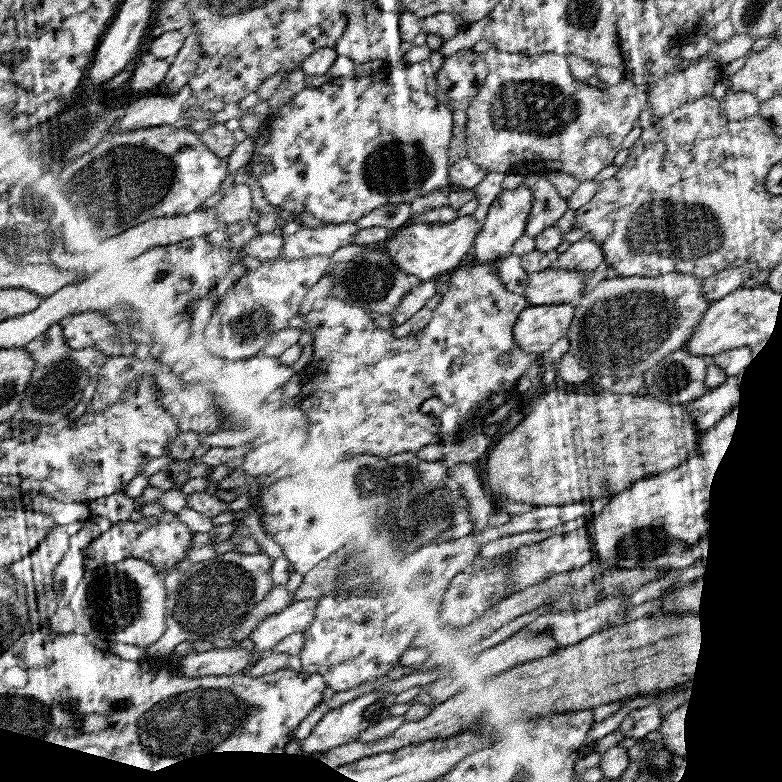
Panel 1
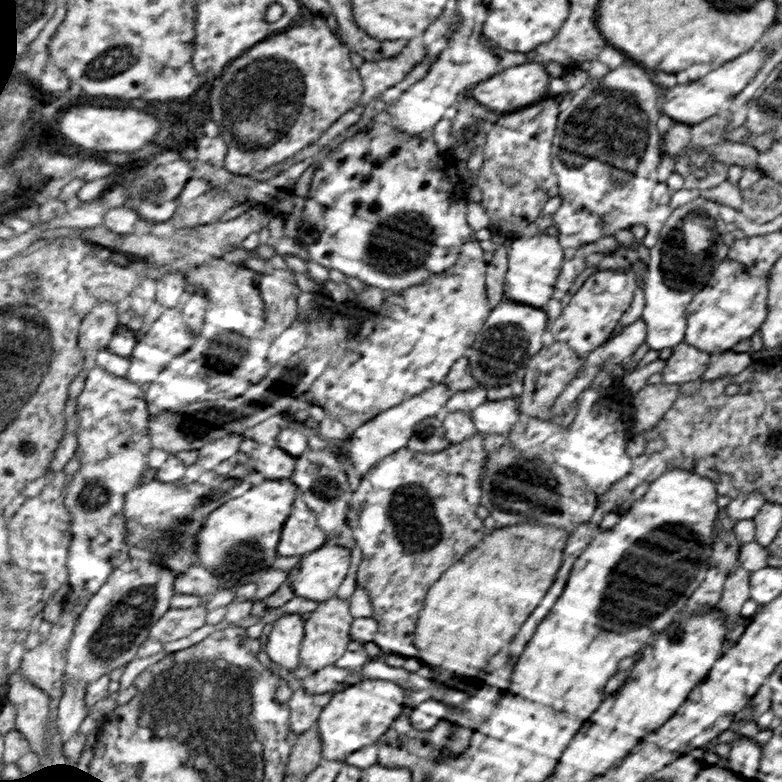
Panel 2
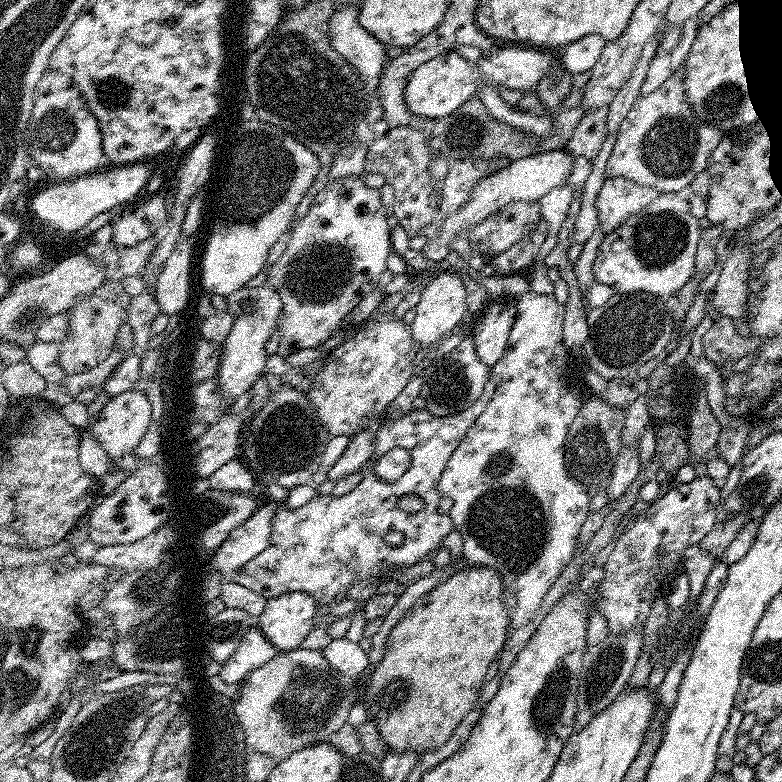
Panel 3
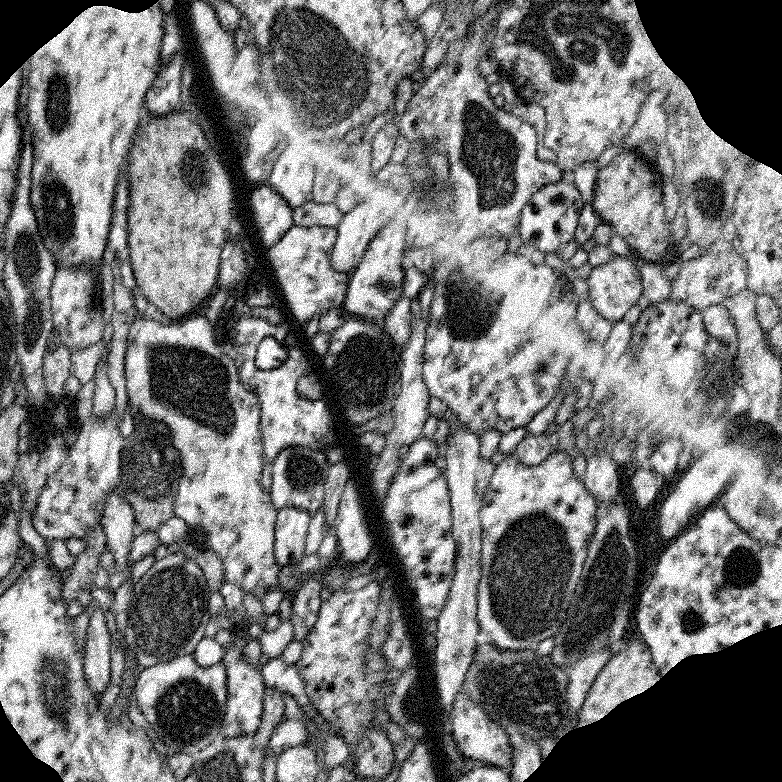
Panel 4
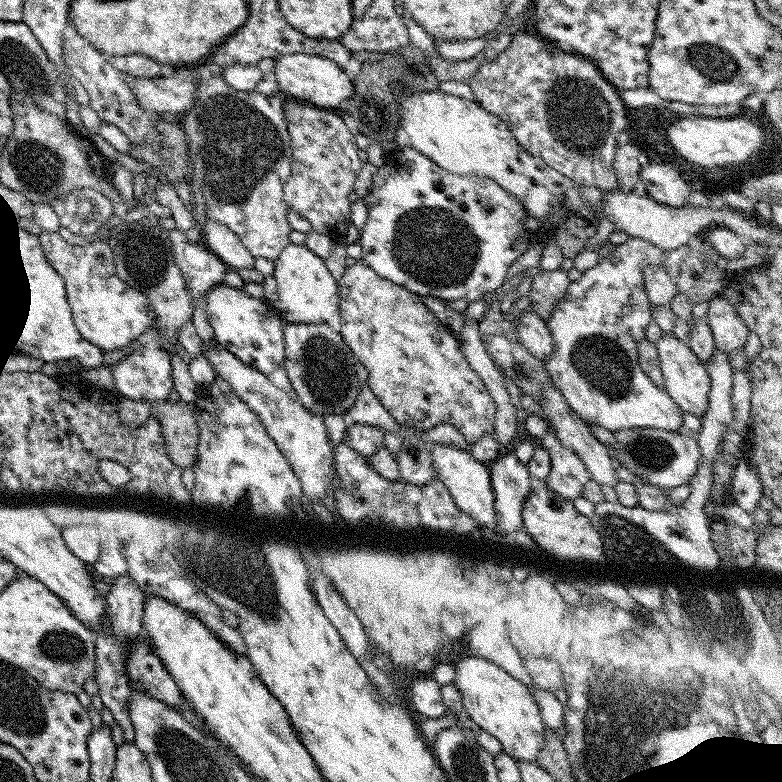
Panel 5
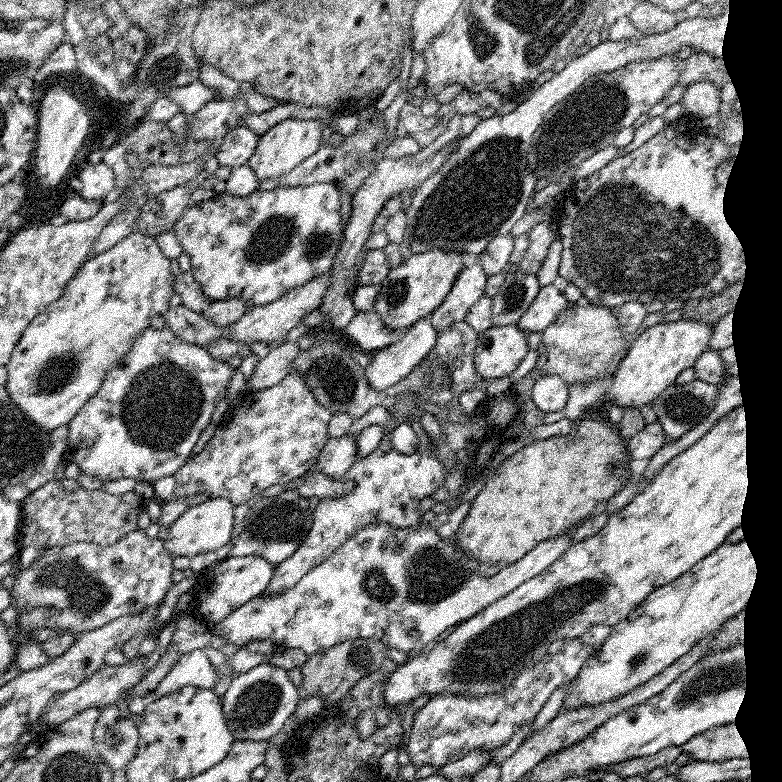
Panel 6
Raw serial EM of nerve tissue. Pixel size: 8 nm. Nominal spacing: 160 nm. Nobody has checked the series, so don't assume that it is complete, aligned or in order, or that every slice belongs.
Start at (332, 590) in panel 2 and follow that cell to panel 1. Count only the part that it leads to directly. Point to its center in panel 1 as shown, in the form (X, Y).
(538, 327)

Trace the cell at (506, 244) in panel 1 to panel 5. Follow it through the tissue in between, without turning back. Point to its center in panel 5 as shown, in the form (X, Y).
(471, 484)

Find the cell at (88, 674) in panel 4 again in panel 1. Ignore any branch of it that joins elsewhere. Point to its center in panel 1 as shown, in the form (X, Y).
(228, 661)

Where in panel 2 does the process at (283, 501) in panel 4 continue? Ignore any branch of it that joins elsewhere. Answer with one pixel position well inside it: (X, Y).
(499, 354)

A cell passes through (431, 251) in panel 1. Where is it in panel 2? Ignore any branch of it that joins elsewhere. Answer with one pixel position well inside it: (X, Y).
(238, 540)

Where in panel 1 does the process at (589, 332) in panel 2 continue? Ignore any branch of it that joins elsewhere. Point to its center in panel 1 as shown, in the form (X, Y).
(263, 461)

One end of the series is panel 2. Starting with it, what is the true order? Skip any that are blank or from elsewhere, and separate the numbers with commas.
2, 5, 6, 3, 4, 1

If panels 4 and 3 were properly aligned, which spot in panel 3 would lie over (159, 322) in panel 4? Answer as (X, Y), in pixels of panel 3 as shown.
(503, 589)

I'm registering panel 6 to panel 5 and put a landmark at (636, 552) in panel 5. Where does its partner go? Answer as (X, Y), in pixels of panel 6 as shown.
(449, 207)

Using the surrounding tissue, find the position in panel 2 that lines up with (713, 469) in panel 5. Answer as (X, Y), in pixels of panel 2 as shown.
(118, 433)

